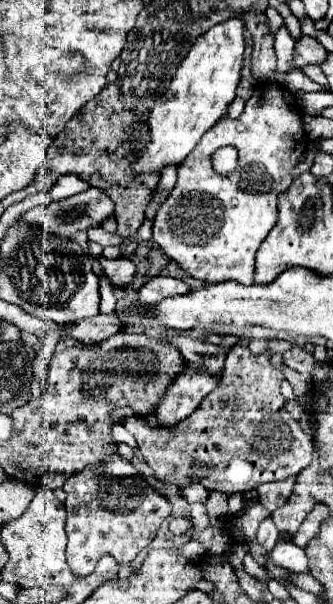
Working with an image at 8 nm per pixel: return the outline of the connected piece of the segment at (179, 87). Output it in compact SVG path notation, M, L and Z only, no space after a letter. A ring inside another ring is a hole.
M229 19L207 33L203 33L181 67L165 95L153 105L149 115L149 143L135 153L133 173L161 173L167 165L179 167L181 161L195 149L197 141L201 141L203 133L209 131L217 121L227 113L229 103L235 99L235 89L239 85L239 73L243 63L243 31L245 25L241 19Z

